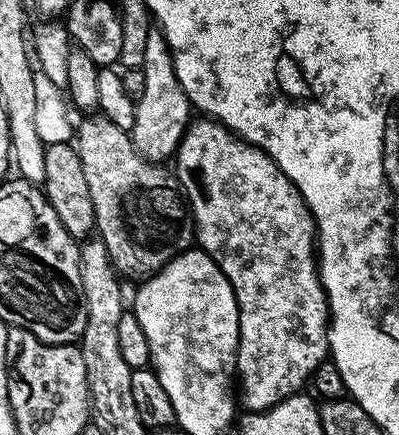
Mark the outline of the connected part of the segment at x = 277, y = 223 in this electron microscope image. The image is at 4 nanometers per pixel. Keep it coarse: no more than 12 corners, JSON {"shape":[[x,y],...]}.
{"shape":[[205,116],[178,145],[232,284],[236,398],[270,410],[330,349],[306,201]]}

